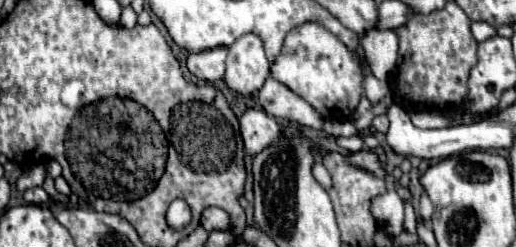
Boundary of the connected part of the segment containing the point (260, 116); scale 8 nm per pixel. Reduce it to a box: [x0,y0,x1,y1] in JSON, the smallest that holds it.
[240,110,284,156]

